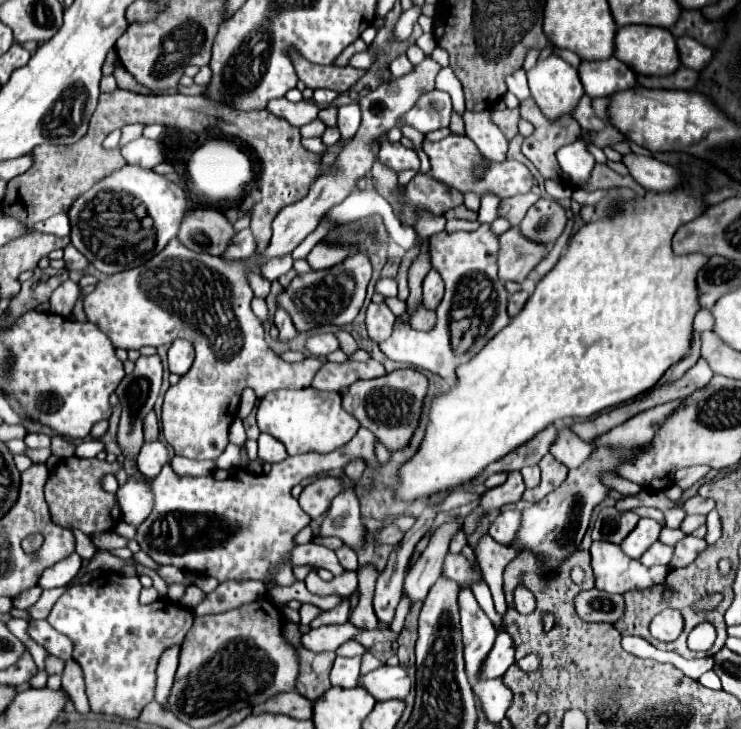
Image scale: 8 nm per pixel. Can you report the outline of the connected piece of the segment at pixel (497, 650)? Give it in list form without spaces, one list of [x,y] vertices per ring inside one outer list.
[[[500,630],[496,636],[496,642],[492,646],[492,650],[488,652],[486,660],[480,666],[480,680],[488,680],[488,678],[500,678],[508,666],[514,662],[514,642],[512,638]]]

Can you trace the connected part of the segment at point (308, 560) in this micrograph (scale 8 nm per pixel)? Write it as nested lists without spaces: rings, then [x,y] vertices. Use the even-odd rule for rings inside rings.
[[[304,544],[304,546],[296,546],[292,550],[292,564],[298,566],[298,564],[310,564],[314,568],[326,568],[330,570],[334,576],[342,574],[342,566],[334,554],[334,550],[328,550],[320,544]]]

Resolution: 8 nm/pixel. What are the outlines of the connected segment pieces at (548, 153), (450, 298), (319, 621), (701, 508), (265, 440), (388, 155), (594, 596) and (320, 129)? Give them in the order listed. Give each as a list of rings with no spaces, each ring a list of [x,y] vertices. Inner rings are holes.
[[[532,98],[520,102],[520,116],[534,124],[534,134],[524,138],[522,154],[538,168],[544,178],[562,180],[556,150],[580,138],[580,124],[568,116],[556,122],[546,120]]]
[[[480,224],[480,228],[474,230],[474,232],[452,232],[452,234],[448,234],[444,230],[444,232],[438,232],[438,234],[430,236],[430,240],[428,240],[428,254],[430,254],[432,268],[442,276],[442,280],[446,284],[444,300],[440,302],[440,306],[436,310],[438,322],[436,322],[434,330],[430,330],[430,332],[418,332],[418,330],[412,330],[408,324],[394,326],[396,316],[390,312],[390,308],[386,304],[374,304],[374,302],[366,310],[366,330],[368,330],[368,336],[376,344],[382,342],[380,350],[390,360],[412,364],[416,368],[430,370],[430,372],[434,372],[434,374],[438,374],[442,378],[448,378],[448,380],[456,382],[456,368],[462,362],[468,362],[470,358],[474,358],[510,322],[510,316],[506,312],[506,304],[508,304],[510,294],[506,292],[504,282],[500,282],[500,278],[498,278],[498,266],[496,266],[496,258],[498,258],[498,236],[492,232],[490,224]],[[452,316],[460,316],[458,318],[458,326],[452,320]]]
[[[344,602],[344,604],[336,606],[336,608],[332,608],[332,610],[322,612],[316,620],[310,622],[310,628],[320,628],[324,624],[344,624],[348,620],[348,608],[350,608],[350,604]]]
[[[698,494],[684,502],[684,510],[686,510],[686,514],[708,514],[714,506],[716,506],[714,500],[710,500],[710,498],[702,498],[702,496],[698,496]]]
[[[260,434],[260,438],[258,438],[258,458],[262,462],[274,464],[274,462],[282,462],[286,456],[288,456],[286,448],[280,440],[276,440],[270,434]]]
[[[382,140],[380,150],[378,150],[378,160],[384,166],[388,166],[390,170],[394,170],[396,174],[402,170],[418,170],[420,168],[418,154],[410,148],[404,148],[400,142]]]
[[[584,590],[574,598],[576,614],[586,622],[616,622],[624,614],[624,598],[602,590]]]
[[[314,120],[314,122],[310,122],[310,124],[306,124],[306,126],[302,126],[302,128],[300,128],[300,132],[302,132],[302,138],[322,136],[322,134],[324,134],[324,130],[326,130],[326,126],[324,126],[320,120]]]

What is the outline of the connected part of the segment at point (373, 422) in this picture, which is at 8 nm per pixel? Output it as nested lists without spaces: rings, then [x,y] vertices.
[[[402,368],[374,380],[354,382],[348,388],[348,394],[342,396],[342,406],[348,414],[352,414],[360,422],[360,426],[368,428],[378,438],[378,442],[382,442],[390,452],[394,452],[402,450],[414,436],[426,392],[428,392],[428,378],[418,370]]]

